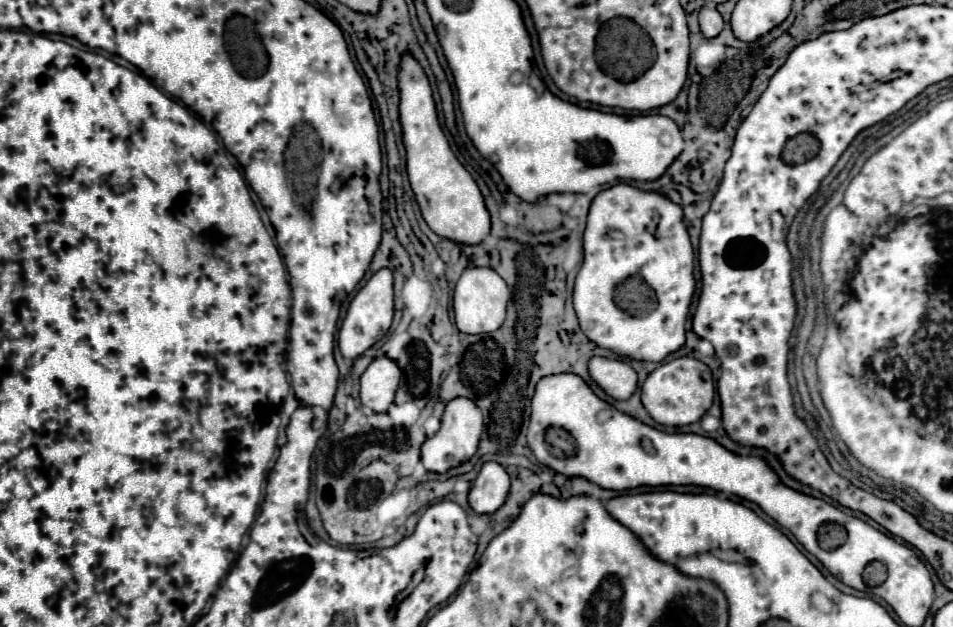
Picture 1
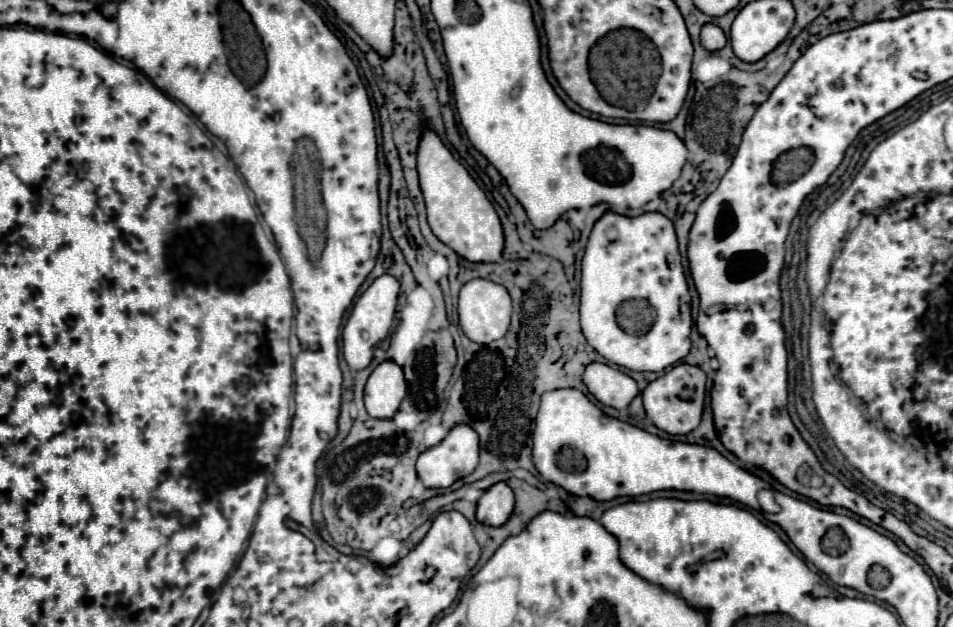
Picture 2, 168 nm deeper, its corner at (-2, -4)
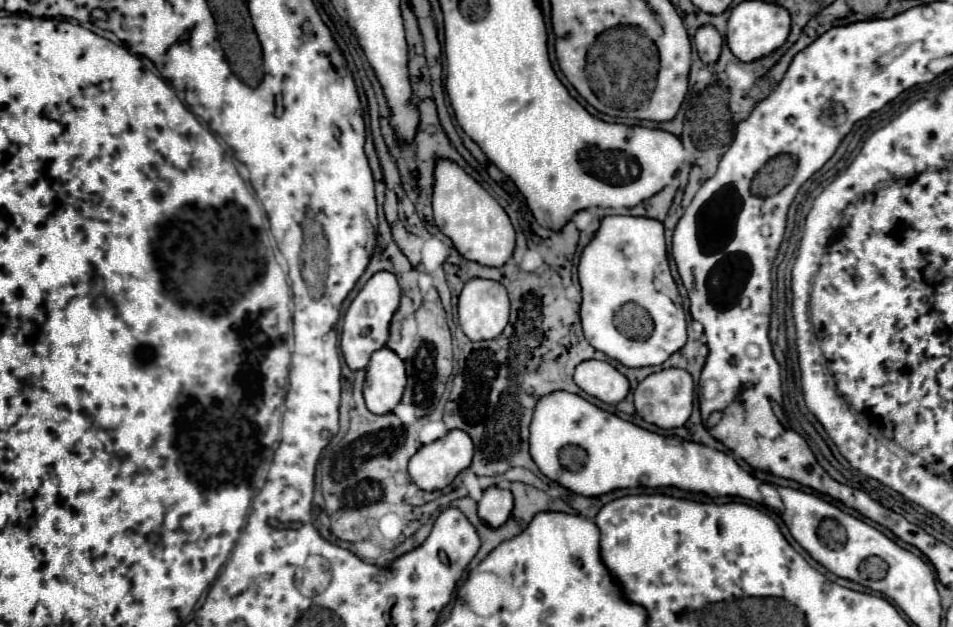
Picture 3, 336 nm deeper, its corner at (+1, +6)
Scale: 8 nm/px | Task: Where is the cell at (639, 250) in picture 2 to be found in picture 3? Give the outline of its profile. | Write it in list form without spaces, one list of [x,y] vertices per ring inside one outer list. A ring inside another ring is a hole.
[[[606,215],[600,221],[598,231],[594,233],[594,237],[580,255],[578,279],[582,287],[582,305],[580,305],[582,331],[586,341],[594,349],[606,353],[612,359],[618,359],[626,367],[644,367],[644,365],[662,365],[672,353],[684,347],[686,315],[682,307],[682,297],[678,293],[678,285],[670,273],[664,225],[658,219],[632,217],[632,215]],[[628,303],[634,303],[634,307],[626,311]],[[648,315],[652,321],[648,321]]]

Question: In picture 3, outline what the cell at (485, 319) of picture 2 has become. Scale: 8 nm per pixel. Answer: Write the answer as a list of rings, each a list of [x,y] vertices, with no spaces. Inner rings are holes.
[[[470,279],[462,293],[458,295],[458,321],[462,331],[466,333],[468,339],[494,339],[500,335],[508,323],[508,313],[510,313],[510,301],[506,289],[492,279]]]

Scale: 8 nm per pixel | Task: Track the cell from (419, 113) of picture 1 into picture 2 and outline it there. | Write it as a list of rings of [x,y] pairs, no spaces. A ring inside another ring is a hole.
[[[431,129],[421,137],[417,151],[417,171],[427,205],[427,221],[435,237],[471,263],[497,263],[505,247],[499,215],[481,187],[471,179],[465,167],[453,159],[449,149]]]

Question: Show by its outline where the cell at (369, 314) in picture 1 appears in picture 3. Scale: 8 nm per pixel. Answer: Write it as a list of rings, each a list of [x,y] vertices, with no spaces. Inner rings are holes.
[[[378,271],[376,275],[372,275],[366,281],[366,285],[360,289],[360,293],[350,303],[350,307],[344,315],[344,321],[342,321],[340,347],[342,347],[348,367],[352,371],[364,369],[368,365],[370,355],[386,345],[390,319],[398,307],[398,301],[400,301],[400,287],[398,287],[396,277],[390,271]]]

